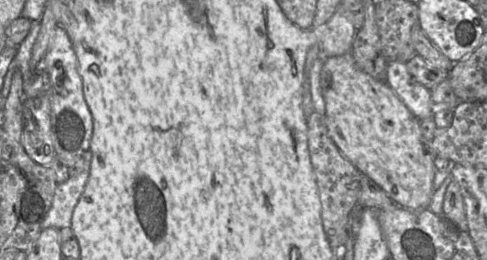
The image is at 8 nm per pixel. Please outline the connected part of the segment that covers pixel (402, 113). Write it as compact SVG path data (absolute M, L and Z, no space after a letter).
M351 53L327 57L320 73L321 92L325 101L328 134L340 150L362 174L372 179L392 199L409 210L428 209L434 188L436 168L434 154L422 143L419 119L406 107L384 80L360 70Z

